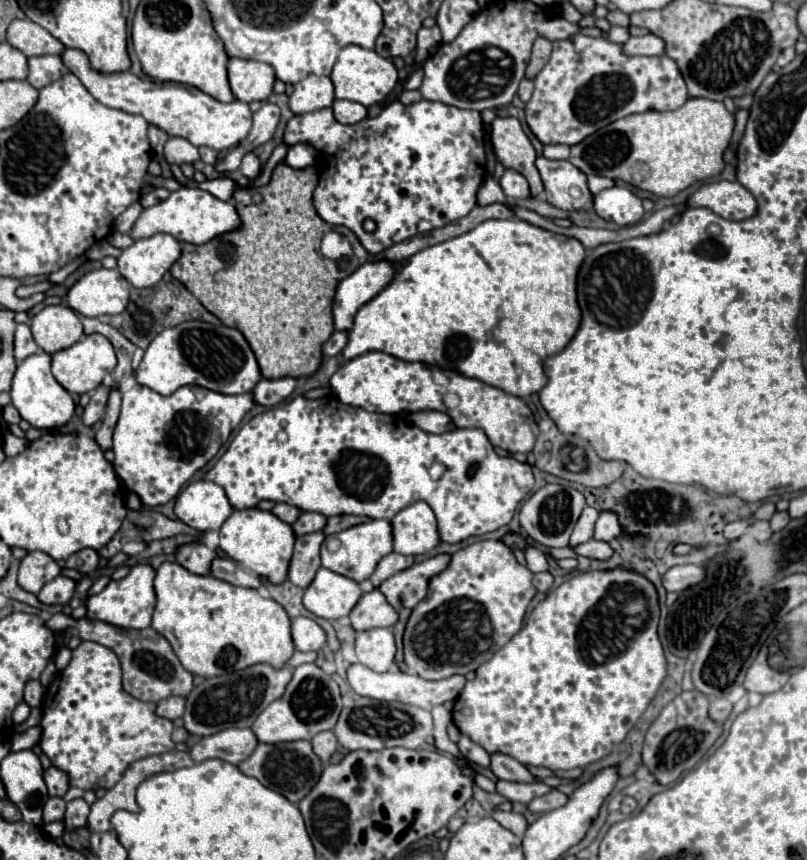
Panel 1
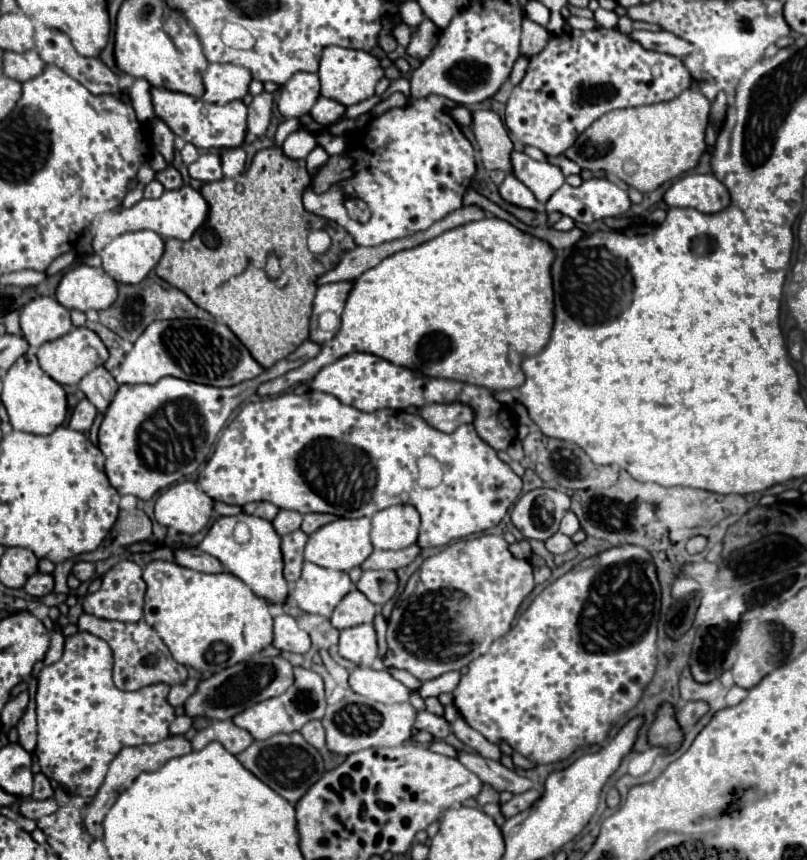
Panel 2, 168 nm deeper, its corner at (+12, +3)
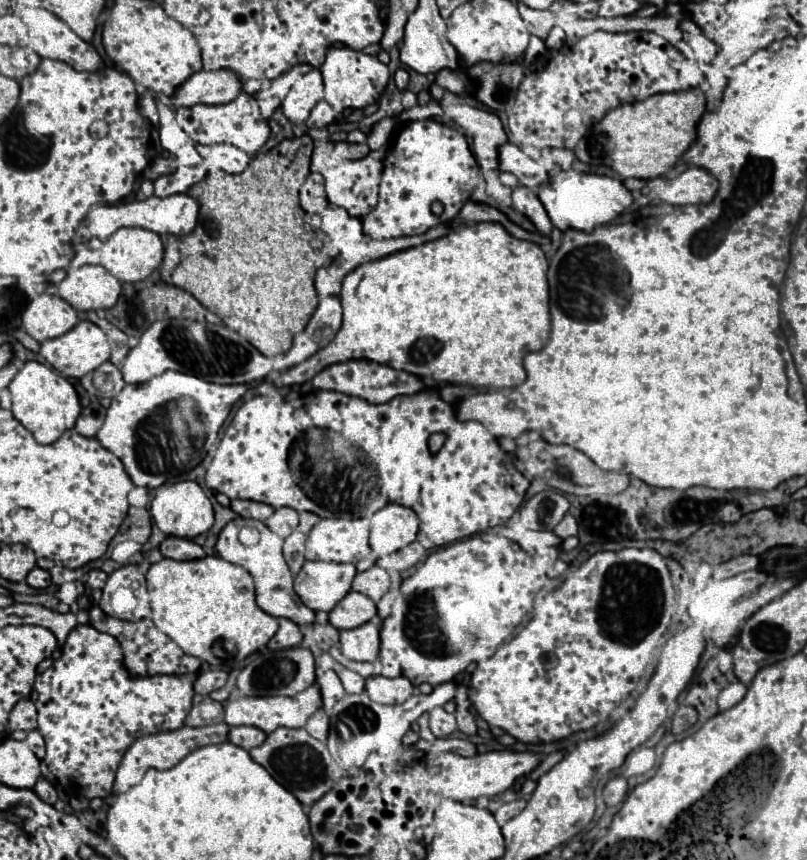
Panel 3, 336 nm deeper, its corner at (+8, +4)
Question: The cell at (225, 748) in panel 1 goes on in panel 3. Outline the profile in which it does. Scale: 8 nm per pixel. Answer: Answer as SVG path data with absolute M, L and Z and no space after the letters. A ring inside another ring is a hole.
M230 727L228 731L228 741L238 747L244 747L246 751L262 745L264 739L266 739L266 733L256 727Z

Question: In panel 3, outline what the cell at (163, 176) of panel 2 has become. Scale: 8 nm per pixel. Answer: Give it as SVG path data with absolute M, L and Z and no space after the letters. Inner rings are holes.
M284 139L266 155L258 155L240 175L230 175L212 169L204 181L192 185L188 195L198 199L200 217L190 235L168 237L160 277L168 285L176 285L192 293L208 311L216 313L226 327L248 339L262 355L278 357L288 353L296 333L304 331L316 305L318 293L314 275L320 267L312 249L310 231L304 227L304 209L298 201L298 191L310 173L312 139Z

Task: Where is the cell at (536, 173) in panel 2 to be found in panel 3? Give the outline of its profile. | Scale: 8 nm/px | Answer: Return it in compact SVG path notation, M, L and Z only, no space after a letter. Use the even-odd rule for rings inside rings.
M512 143L500 147L500 171L508 171L516 175L520 185L528 189L538 189L540 183L548 181L548 171Z

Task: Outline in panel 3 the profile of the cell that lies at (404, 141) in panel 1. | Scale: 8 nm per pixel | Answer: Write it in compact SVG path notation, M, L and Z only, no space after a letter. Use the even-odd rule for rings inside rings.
M436 119L410 121L394 135L394 147L390 143L386 149L380 201L376 209L364 217L364 235L368 239L422 235L438 223L448 223L460 213L481 179L480 167L460 131L454 131ZM434 201L444 205L440 217L430 211Z

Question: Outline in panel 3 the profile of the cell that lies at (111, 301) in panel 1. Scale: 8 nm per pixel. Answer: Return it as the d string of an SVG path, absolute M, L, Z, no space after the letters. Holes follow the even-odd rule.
M84 265L58 283L58 295L76 311L110 309L120 297L120 281L100 265Z

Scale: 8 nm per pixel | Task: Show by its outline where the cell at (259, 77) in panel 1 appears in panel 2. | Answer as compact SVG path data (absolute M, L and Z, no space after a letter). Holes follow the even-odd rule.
M210 64L202 76L204 94L202 100L210 104L226 104L248 94L252 76L246 68L236 64Z

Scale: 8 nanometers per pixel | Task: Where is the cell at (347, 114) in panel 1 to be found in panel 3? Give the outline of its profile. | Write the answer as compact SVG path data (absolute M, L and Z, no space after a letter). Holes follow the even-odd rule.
M320 101L320 103L312 109L306 125L308 125L308 127L326 127L326 125L330 125L334 119L336 119L336 113L332 111L332 107L330 107L326 101Z

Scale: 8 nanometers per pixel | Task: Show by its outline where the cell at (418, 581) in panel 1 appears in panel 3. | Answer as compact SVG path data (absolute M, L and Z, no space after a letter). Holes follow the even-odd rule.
M370 567L364 573L358 573L352 581L352 589L368 595L372 601L380 601L382 595L390 589L390 575L382 567Z

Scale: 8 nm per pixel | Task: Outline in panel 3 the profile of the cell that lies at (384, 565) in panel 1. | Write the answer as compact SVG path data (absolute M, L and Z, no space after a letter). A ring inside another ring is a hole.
M414 541L414 543L406 545L404 549L400 549L400 551L388 555L388 557L384 557L384 559L376 559L376 563L378 563L380 567L384 567L384 569L406 571L406 569L414 567L414 565L422 559L424 553L426 553L426 549L424 549L418 541Z

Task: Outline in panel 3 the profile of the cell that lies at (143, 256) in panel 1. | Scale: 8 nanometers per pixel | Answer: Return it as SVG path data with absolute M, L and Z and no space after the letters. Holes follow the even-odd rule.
M118 229L112 237L108 237L106 239L106 243L102 245L102 249L100 249L100 253L102 253L102 261L100 261L100 265L104 265L116 279L120 279L120 295L122 294L122 284L128 281L128 283L136 283L136 281L142 281L142 279L146 279L160 263L162 263L162 257L164 257L164 243L162 243L162 239L160 239L160 235L156 235L154 231L144 231L144 229Z

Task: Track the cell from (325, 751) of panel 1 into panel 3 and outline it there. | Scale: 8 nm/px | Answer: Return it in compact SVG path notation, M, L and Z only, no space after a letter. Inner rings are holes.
M318 709L310 719L308 719L308 723L306 723L306 727L304 727L312 737L316 737L318 741L326 741L326 737L328 737L328 715L326 715L326 711L324 709Z

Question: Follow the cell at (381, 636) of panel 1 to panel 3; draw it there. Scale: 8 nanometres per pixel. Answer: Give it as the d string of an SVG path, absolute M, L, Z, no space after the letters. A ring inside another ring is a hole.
M364 623L356 629L340 631L340 651L354 661L376 661L380 649L382 623Z

